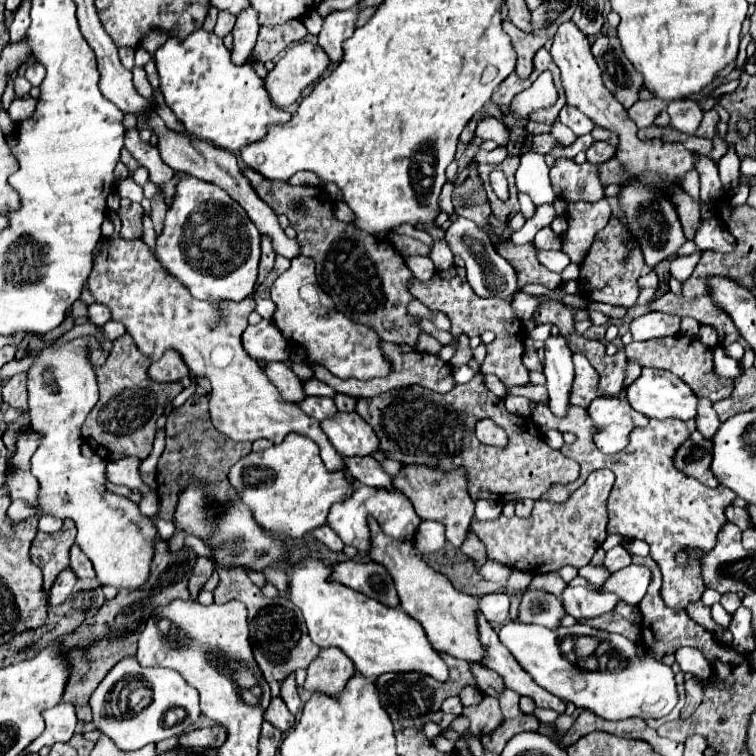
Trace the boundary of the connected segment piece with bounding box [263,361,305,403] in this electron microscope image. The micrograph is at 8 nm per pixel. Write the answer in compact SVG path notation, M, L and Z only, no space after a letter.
M265 363L263 367L265 375L269 377L269 381L279 389L281 397L289 403L299 403L299 399L303 399L303 385L301 379L285 365L285 363Z

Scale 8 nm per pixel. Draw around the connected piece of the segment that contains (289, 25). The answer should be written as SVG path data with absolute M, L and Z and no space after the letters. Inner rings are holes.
M299 19L287 21L283 25L275 25L275 27L261 27L251 59L261 61L261 63L273 61L273 57L279 51L283 51L287 45L303 39L305 35L307 35L307 29L303 27L303 23Z

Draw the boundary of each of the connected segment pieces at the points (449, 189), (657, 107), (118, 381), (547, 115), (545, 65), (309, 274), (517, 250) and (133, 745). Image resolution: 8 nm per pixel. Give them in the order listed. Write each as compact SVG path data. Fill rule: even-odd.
M447 181L447 183L445 183L445 187L443 187L443 191L441 191L441 197L439 197L439 201L441 201L441 203L439 203L439 207L441 207L441 211L445 211L445 213L449 213L449 215L453 215L453 189L455 189L455 183Z
M649 99L649 101L637 101L633 107L627 109L627 115L635 121L637 127L649 127L653 125L657 113L661 113L663 109L667 109L667 103L663 103L661 99Z
M121 335L113 341L113 349L105 365L95 367L99 383L99 401L87 415L81 435L83 441L105 461L117 461L121 457L135 455L145 459L153 449L155 421L163 415L169 401L183 391L181 383L157 383L147 377L147 359L139 355L131 335Z
M561 87L561 99L557 99L557 103L555 103L553 107L543 109L543 111L539 111L539 113L533 113L531 119L541 121L541 123L553 123L553 121L557 119L557 115L559 115L559 111L561 111L563 105L565 105L565 91L564 88Z
M539 49L537 55L535 55L535 71L533 71L533 75L531 75L529 81L533 81L533 79L535 79L541 71L545 71L545 69L549 69L549 71L553 73L553 79L555 79L555 81L561 81L561 79L559 79L559 69L557 69L557 65L553 63L549 51L547 51L547 49Z
M299 255L291 259L291 267L273 283L271 299L277 305L277 311L273 315L275 325L287 341L295 341L305 347L309 361L327 367L341 379L373 379L387 375L389 367L379 349L379 337L375 331L371 331L371 327L351 323L351 319L335 311L331 299L317 287L315 263L309 257Z
M505 245L497 249L499 255L509 259L509 263L515 267L518 278L517 292L521 291L523 285L527 283L539 283L545 285L547 289L557 289L561 285L561 277L557 273L551 273L547 267L543 267L535 259L533 245Z
M135 657L121 659L99 683L95 693L91 695L93 709L93 725L111 737L121 749L133 751L147 743L159 743L173 735L183 733L187 727L195 725L201 717L199 709L199 691L193 689L177 671L163 667L141 667ZM119 679L143 679L143 683L151 683L151 703L139 711L139 715L127 715L127 719L115 719L115 715L107 715L107 695L111 695L111 687L119 683Z

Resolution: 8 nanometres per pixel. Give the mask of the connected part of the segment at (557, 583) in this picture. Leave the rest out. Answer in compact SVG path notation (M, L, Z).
M545 573L545 575L537 575L533 579L533 583L529 585L529 589L535 589L535 587L547 587L547 591L551 591L553 595L559 595L565 591L567 583L557 575L557 573Z

